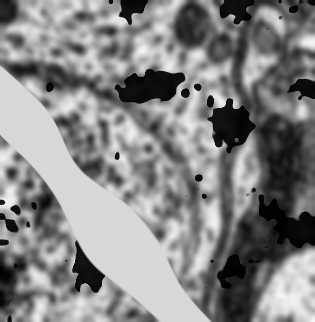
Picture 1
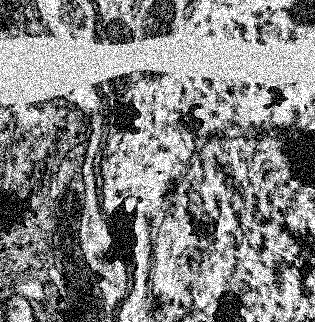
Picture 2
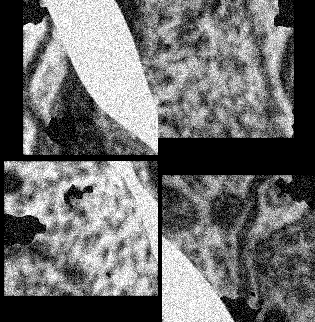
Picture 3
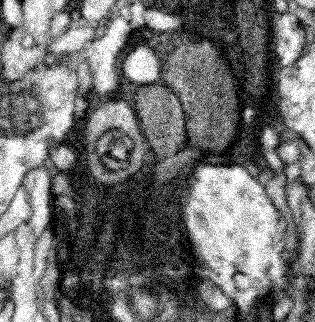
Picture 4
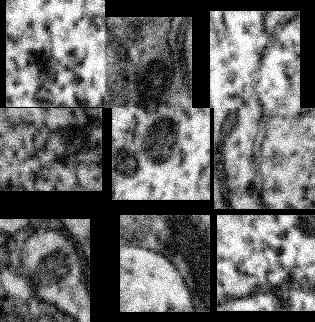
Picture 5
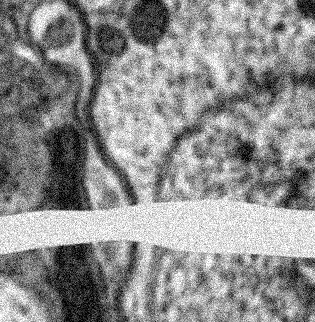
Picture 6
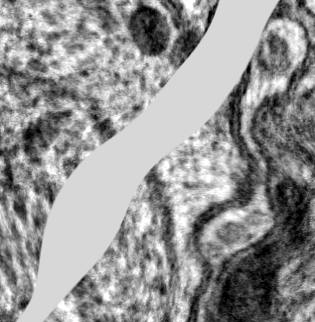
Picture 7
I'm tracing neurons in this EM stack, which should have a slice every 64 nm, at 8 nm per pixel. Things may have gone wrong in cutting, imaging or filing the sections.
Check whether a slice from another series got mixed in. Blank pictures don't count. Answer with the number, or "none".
4

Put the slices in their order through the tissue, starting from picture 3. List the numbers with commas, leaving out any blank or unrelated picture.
3, 2, 7, 6, 5, 1

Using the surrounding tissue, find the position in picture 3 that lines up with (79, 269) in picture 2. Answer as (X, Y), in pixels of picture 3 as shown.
(75, 89)

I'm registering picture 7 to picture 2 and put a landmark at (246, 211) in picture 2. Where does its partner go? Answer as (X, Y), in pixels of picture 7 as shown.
(24, 148)

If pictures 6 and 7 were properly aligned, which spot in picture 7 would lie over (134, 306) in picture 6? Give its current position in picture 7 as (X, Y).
(190, 277)

